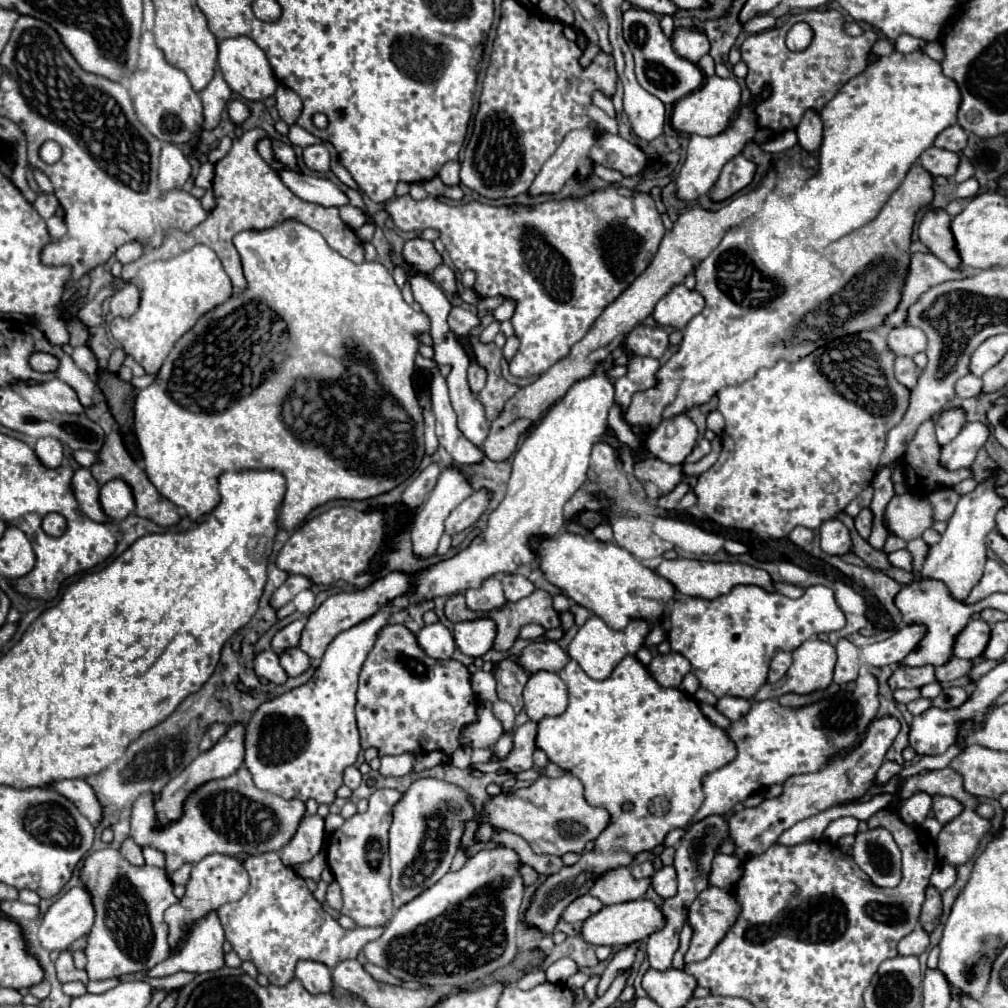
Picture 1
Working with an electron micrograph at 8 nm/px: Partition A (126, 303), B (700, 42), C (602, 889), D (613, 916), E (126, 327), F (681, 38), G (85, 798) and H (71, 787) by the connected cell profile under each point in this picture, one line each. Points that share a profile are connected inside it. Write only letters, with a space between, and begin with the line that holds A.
A
B F
C
D
E
G H

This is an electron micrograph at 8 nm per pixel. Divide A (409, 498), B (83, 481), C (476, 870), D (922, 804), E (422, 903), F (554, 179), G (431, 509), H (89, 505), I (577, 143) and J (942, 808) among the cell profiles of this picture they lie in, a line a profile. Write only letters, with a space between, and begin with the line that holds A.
A
B H
C E
D
F I
G
J

